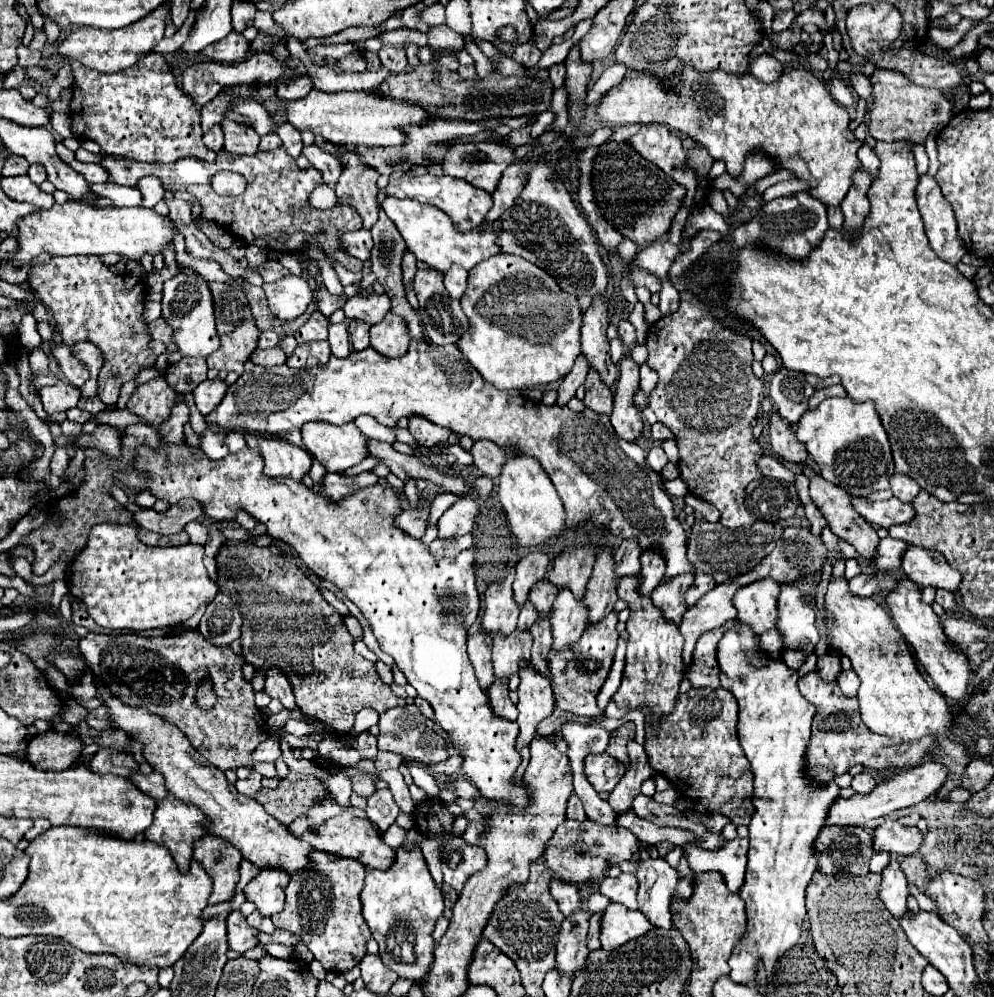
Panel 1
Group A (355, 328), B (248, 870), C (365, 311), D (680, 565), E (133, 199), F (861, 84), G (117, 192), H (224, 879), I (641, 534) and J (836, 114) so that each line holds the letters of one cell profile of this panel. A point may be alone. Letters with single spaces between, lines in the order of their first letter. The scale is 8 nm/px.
A
B
C
D I
E G
F
H
J

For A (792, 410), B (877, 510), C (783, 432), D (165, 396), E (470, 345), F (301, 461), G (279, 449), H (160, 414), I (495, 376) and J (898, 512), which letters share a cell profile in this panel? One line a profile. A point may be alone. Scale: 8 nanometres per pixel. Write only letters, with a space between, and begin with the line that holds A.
A
B J
C
D H
E I
F G

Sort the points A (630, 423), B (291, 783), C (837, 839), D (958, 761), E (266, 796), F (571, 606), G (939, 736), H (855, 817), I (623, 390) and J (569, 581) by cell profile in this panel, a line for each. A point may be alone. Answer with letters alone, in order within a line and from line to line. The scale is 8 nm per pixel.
A I
B E
C
D G
F
H
J

